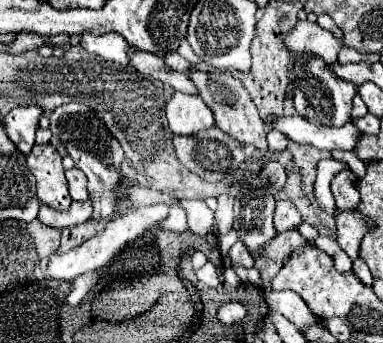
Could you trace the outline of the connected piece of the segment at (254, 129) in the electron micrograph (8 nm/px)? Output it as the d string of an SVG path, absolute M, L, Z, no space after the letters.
M188 70L188 76L192 82L196 82L196 88L200 92L200 98L208 104L208 108L214 112L216 118L216 126L224 132L228 132L232 138L236 138L238 142L244 144L252 144L258 150L268 150L266 144L266 126L254 106L254 102L250 100L246 88L242 86L242 82L232 76L232 74L210 74L210 72L202 72L202 70Z

